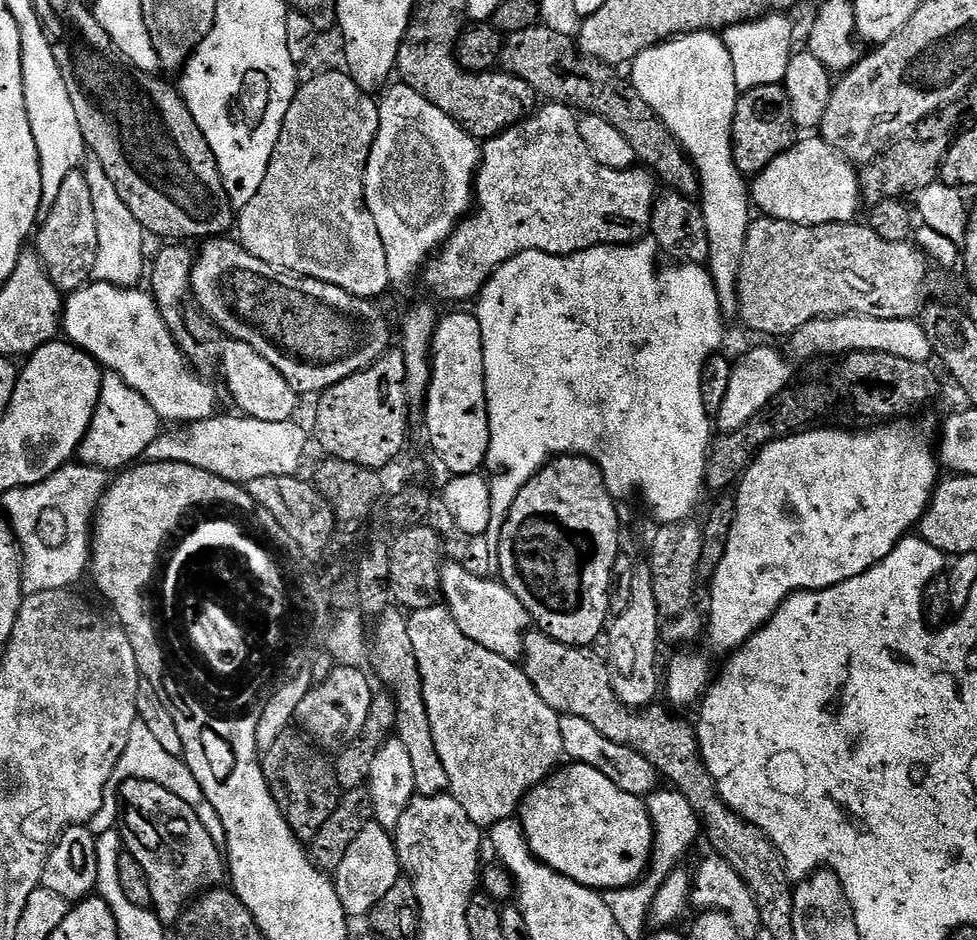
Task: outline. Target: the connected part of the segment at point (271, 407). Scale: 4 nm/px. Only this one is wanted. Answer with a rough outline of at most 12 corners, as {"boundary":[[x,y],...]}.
{"boundary":[[245,340],[225,343],[220,368],[243,415],[286,422],[298,394]]}

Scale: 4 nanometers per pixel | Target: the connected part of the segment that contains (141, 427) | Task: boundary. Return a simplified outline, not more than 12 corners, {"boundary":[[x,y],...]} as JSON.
{"boundary":[[102,382],[79,463],[127,469],[161,435],[154,406]]}

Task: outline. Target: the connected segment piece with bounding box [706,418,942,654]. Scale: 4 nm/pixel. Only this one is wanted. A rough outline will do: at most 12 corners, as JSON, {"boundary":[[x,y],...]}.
{"boundary":[[908,418],[770,442],[735,489],[708,638],[882,562],[942,464]]}

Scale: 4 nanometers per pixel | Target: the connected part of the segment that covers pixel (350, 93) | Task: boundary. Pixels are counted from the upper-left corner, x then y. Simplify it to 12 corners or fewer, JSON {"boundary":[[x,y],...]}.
{"boundary":[[303,81],[244,249],[358,298],[390,288],[364,201],[379,103]]}

